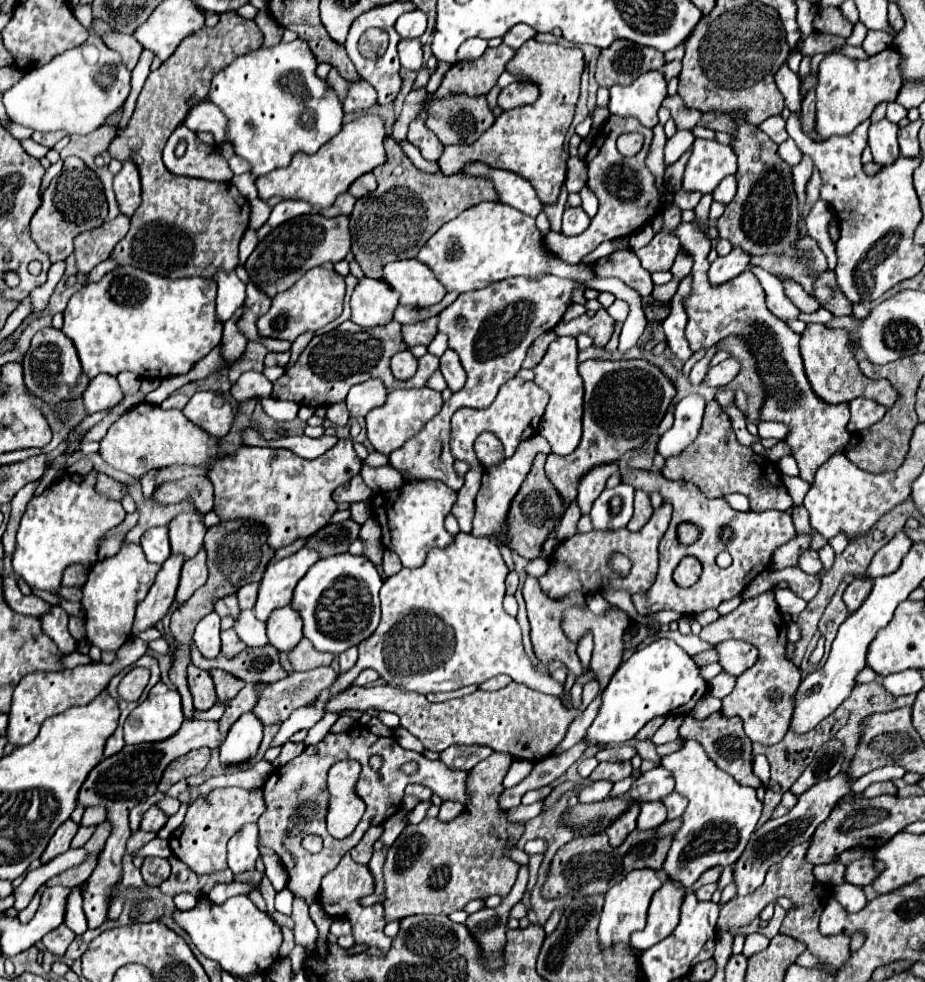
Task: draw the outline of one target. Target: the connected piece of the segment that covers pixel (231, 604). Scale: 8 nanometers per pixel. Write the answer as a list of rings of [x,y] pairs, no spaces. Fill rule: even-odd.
[[[231,595],[231,597],[219,599],[219,601],[215,603],[215,613],[221,615],[221,617],[231,615],[231,617],[237,621],[237,617],[239,617],[239,613],[241,613],[241,611],[239,611],[239,605],[237,605],[237,597]]]

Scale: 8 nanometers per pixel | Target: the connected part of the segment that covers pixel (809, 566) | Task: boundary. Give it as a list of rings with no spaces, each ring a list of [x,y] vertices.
[[[805,551],[801,557],[799,557],[799,569],[807,574],[817,575],[823,567],[821,567],[821,561],[819,561],[819,555],[817,551]]]

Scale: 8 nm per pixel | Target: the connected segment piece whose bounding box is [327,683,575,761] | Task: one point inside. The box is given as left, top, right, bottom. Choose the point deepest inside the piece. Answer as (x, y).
(524, 723)

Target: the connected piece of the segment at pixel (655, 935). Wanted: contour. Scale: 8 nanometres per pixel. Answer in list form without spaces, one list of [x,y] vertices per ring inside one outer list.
[[[663,881],[663,887],[655,893],[655,899],[649,905],[645,929],[631,935],[631,947],[635,951],[647,951],[667,935],[671,935],[671,931],[679,923],[679,907],[685,893],[685,889],[675,889],[671,881]]]

